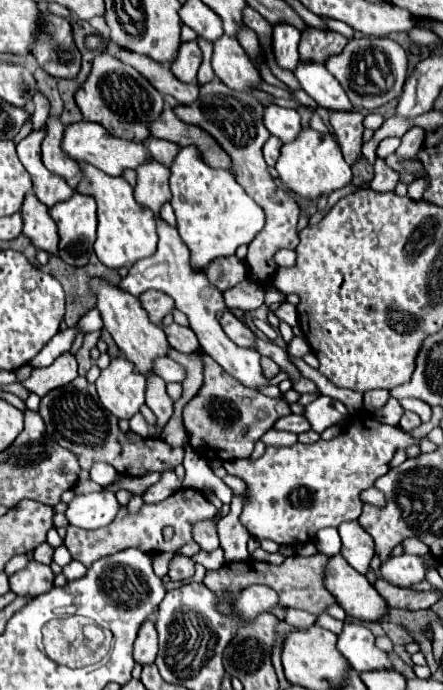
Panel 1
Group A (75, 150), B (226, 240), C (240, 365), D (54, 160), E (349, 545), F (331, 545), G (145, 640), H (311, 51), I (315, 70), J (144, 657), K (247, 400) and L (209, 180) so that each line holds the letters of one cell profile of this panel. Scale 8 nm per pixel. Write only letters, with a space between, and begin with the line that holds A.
A
B L
C
D
E
F
G J
H
I
K

